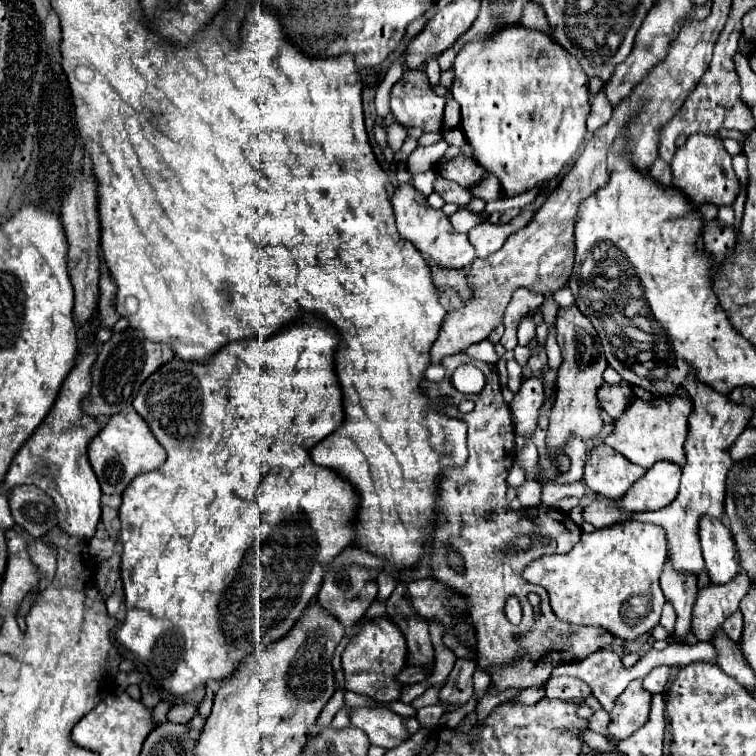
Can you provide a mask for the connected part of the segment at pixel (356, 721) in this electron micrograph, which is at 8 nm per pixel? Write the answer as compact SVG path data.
M348 708L350 724L364 730L370 744L382 748L396 748L408 738L408 730L398 714L388 708Z

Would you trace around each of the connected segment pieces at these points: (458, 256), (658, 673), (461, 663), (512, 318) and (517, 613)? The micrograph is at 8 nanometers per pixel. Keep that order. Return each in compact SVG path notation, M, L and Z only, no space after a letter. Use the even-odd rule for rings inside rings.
M402 184L392 192L390 202L394 206L396 226L404 240L410 240L424 258L430 258L434 264L446 268L446 270L460 270L468 266L476 258L476 250L470 244L466 234L454 232L448 216L442 210L432 210L426 202L426 196L422 196L412 184Z
M656 666L652 668L652 672L644 678L644 688L652 694L664 694L666 690L666 682L670 676L670 668L668 666Z
M460 658L450 674L450 682L440 690L440 700L444 700L444 704L466 704L468 698L474 694L474 670L478 668L476 658L474 660L466 660Z
M520 288L516 290L516 294L512 296L508 308L506 308L506 316L504 316L504 326L506 326L506 332L500 340L500 344L506 348L506 350L514 350L516 348L516 328L522 320L522 316L526 316L530 310L538 308L540 304L544 302L544 296L540 292L532 292L528 288Z
M510 596L506 600L504 611L507 619L514 625L518 625L522 620L522 608L516 596Z

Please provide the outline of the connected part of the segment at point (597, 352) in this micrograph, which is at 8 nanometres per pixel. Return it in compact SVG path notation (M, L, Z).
M568 306L558 310L556 318L558 346L562 350L562 366L558 368L556 380L556 400L550 414L550 428L546 436L548 452L562 452L562 446L570 434L578 434L584 442L598 438L604 422L600 418L600 404L596 398L598 386L602 386L602 372L606 370L606 356L600 344L600 338L592 322L578 310L578 306Z

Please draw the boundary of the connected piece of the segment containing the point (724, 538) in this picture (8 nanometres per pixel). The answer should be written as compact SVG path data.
M700 518L698 534L712 584L730 582L738 572L736 546L730 530L716 518Z

